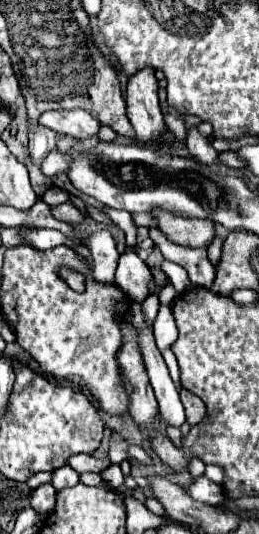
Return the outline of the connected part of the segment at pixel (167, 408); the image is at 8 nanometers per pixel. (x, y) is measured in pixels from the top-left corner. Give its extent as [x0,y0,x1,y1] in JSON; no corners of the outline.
[131,303,185,427]

